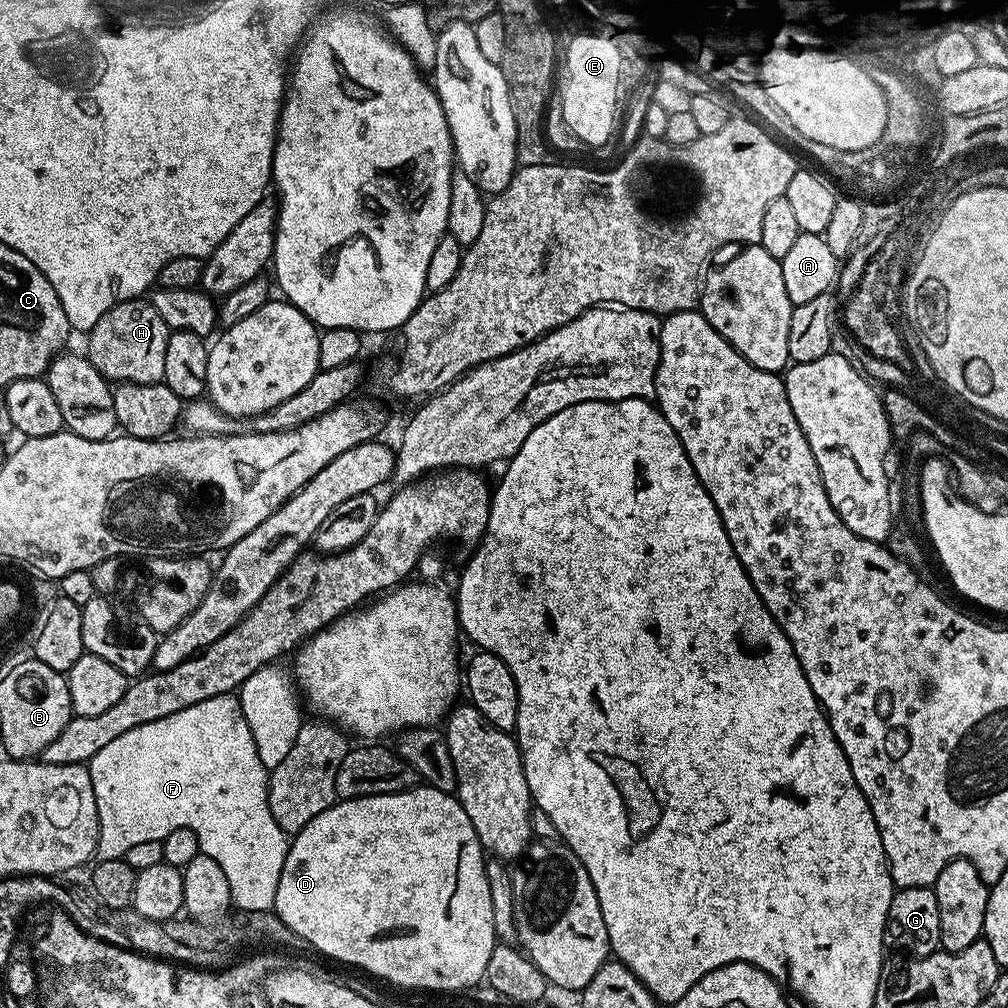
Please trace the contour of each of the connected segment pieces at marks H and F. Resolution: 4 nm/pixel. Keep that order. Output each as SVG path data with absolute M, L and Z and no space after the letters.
M140 298L124 300L98 318L87 335L88 346L84 350L88 361L110 382L158 384L164 379L166 346L170 334L171 329L152 303Z
M227 692L218 694L214 698L206 698L194 706L186 706L186 710L178 710L178 714L170 714L170 718L158 718L158 722L146 722L142 726L134 726L134 730L126 730L126 734L114 738L107 746L102 746L98 754L89 760L87 765L90 774L90 782L94 786L94 798L96 799L96 817L100 823L100 836L96 840L96 860L119 860L137 844L142 842L163 842L170 830L189 828L200 840L200 851L205 856L214 858L222 866L222 874L226 874L226 882L230 882L230 894L232 904L241 912L271 912L276 907L276 895L278 894L278 878L282 878L282 866L286 862L289 833L283 832L274 822L274 814L270 814L270 802L268 801L268 777L270 772L264 768L255 748L254 738L250 726L247 725L240 705L239 695Z

